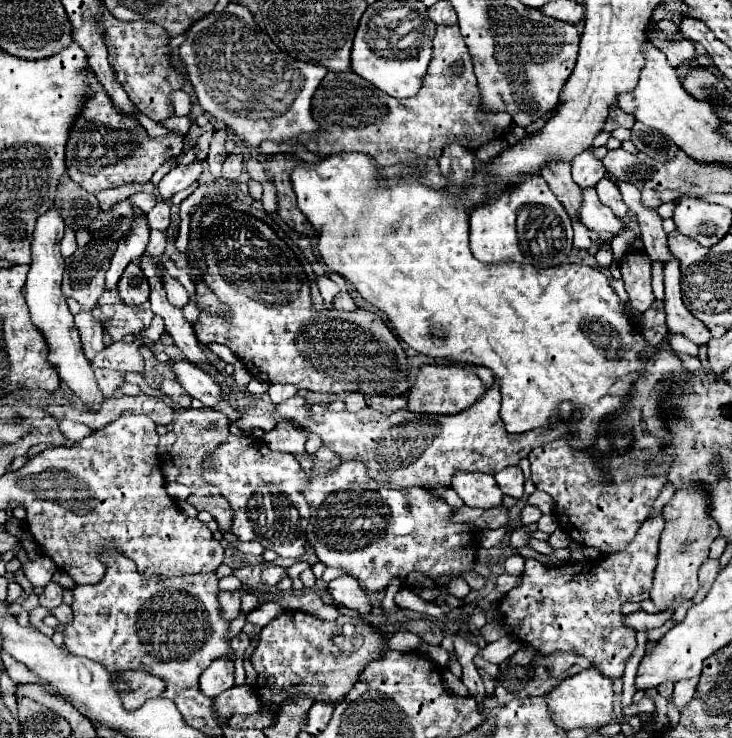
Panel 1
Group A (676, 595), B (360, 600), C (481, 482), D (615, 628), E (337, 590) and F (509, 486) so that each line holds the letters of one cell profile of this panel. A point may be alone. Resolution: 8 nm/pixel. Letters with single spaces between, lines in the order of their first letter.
A
B E
C
D
F

